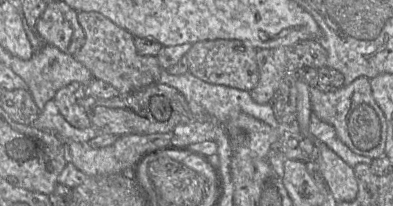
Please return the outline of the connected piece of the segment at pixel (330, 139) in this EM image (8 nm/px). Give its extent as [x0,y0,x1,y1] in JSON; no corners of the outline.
[309,113,373,167]

